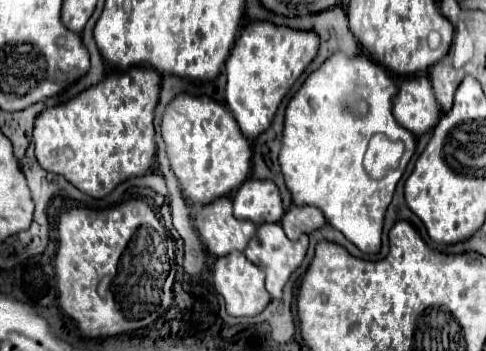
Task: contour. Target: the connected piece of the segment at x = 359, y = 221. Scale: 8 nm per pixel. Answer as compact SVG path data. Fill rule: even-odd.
M333 53L305 79L287 105L279 163L293 203L321 209L325 219L363 253L377 253L381 249L385 209L401 179L401 175L387 175L383 179L371 179L367 175L363 155L371 135L383 133L393 141L405 143L405 153L397 167L401 173L415 151L413 133L405 131L391 115L391 99L395 93L395 81L367 55L347 57ZM361 103L367 105L367 111L361 109Z

